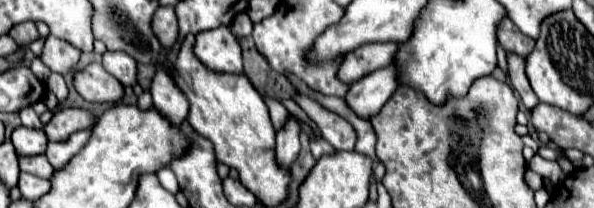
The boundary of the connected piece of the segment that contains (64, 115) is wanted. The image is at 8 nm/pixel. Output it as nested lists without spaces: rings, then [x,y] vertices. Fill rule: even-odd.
[[[62,108],[54,114],[54,118],[44,126],[44,132],[48,134],[48,140],[60,142],[68,140],[70,134],[88,130],[96,122],[96,114],[84,108]]]

